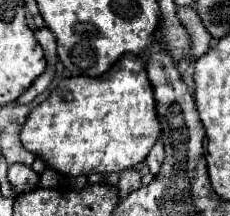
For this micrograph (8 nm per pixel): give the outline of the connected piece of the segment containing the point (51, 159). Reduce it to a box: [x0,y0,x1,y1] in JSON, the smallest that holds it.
[21,54,159,176]

